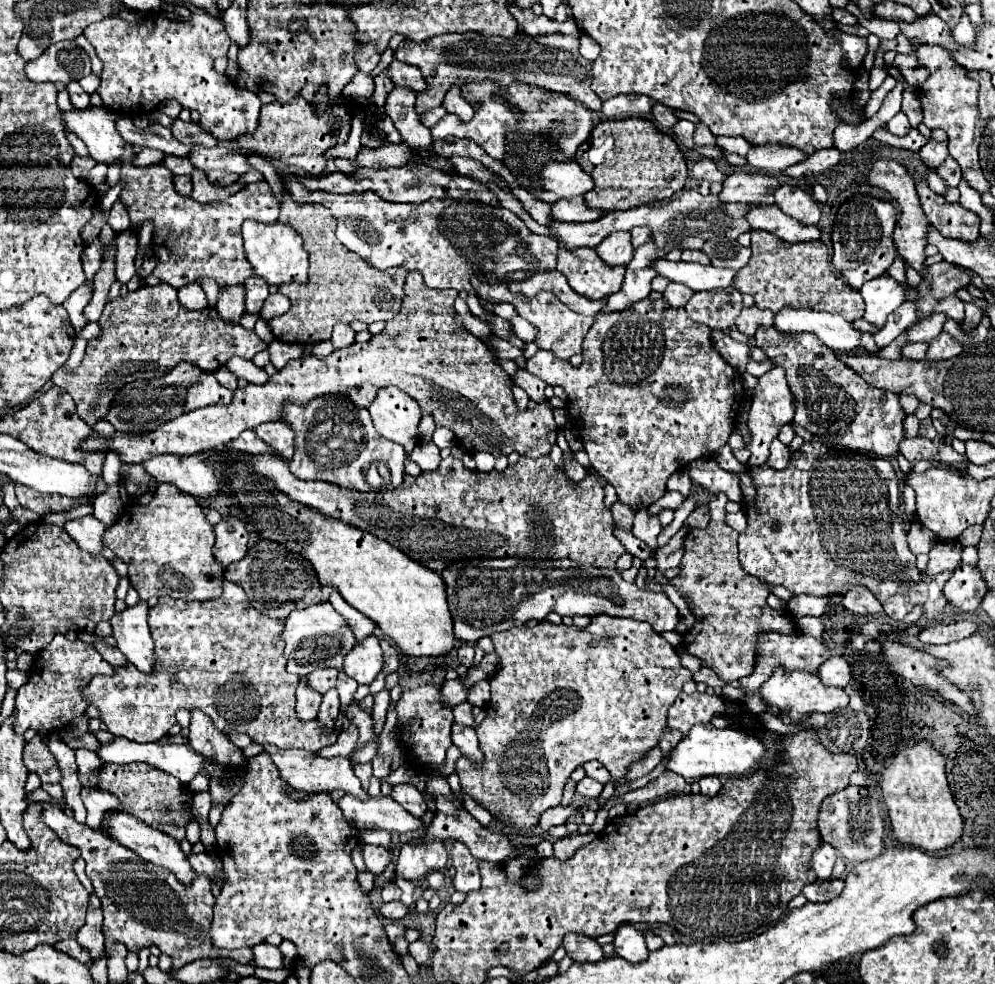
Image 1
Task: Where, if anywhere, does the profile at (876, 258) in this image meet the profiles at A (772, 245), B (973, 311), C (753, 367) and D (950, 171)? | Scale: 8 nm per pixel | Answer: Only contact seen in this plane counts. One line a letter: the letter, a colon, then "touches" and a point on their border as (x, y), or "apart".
A: touches (842, 277)
B: apart
C: apart
D: apart

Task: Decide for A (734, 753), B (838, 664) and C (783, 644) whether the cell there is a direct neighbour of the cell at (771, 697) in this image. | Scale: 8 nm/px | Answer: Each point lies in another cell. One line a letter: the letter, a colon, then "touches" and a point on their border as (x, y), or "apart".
A: apart
B: touches (830, 685)
C: touches (786, 670)

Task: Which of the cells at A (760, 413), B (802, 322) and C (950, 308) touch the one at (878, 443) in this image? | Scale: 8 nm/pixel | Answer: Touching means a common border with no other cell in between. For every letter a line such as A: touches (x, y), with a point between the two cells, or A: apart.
A: touches (789, 389)
B: touches (804, 333)
C: apart

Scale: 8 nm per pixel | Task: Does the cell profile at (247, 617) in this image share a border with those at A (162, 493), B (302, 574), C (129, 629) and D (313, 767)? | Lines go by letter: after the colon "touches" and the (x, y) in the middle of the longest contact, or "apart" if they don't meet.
A: touches (195, 599)
B: touches (249, 600)
C: touches (153, 648)
D: touches (290, 747)

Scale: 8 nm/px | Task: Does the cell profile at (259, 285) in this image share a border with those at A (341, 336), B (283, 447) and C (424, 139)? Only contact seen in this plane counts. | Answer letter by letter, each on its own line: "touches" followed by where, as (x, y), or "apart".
A: apart
B: apart
C: apart

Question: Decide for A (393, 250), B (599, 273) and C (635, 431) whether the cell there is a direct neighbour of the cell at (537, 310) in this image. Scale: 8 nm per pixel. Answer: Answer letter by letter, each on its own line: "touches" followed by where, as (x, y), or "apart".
A: touches (538, 293)
B: apart
C: touches (554, 353)

